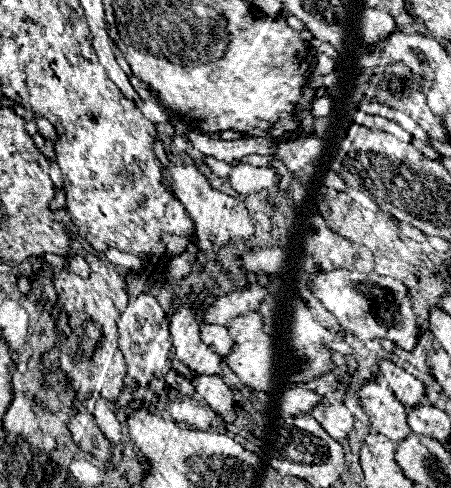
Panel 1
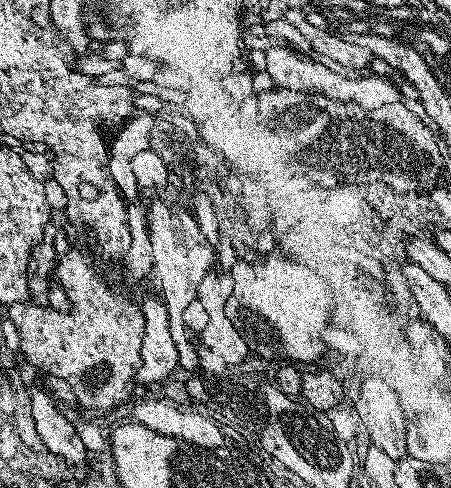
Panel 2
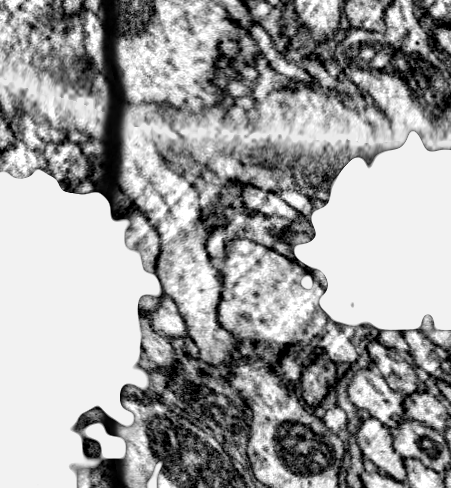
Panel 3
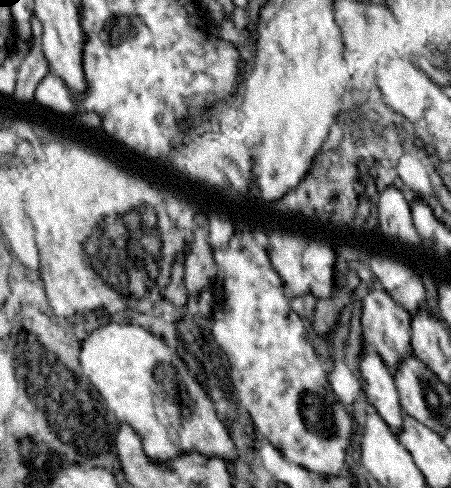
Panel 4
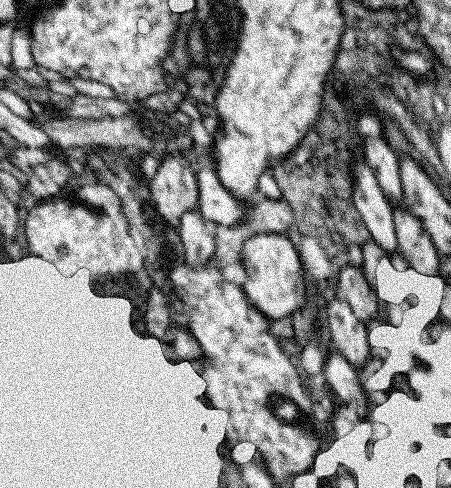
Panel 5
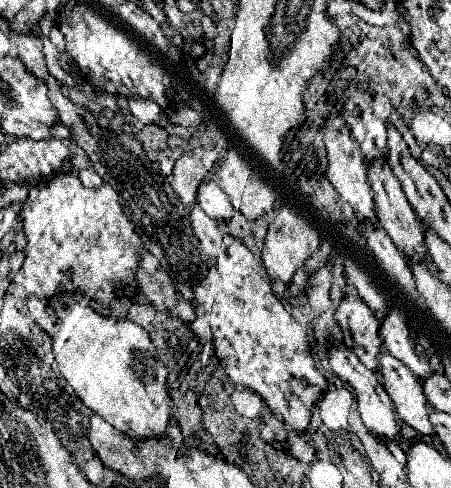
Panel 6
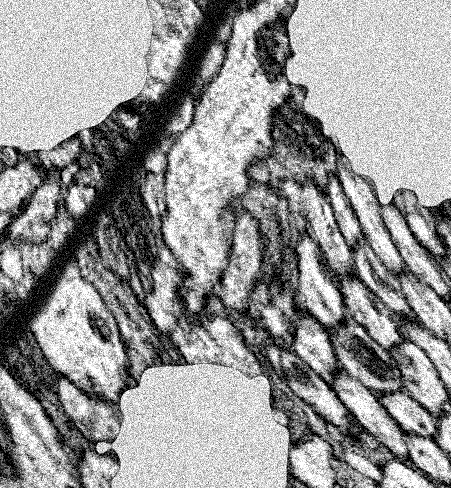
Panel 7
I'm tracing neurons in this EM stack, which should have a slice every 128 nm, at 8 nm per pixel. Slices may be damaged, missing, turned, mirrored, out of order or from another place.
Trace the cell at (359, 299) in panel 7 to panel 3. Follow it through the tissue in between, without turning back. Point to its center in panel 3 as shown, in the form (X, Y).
(421, 406)

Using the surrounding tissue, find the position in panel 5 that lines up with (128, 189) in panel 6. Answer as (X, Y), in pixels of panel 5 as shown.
(116, 176)

